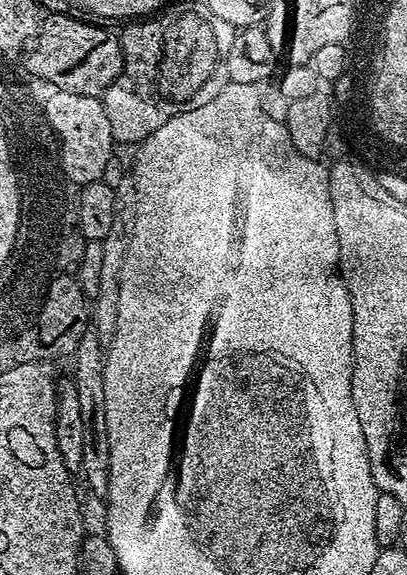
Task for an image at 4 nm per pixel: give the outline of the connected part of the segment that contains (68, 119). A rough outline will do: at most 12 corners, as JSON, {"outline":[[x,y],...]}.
{"outline":[[58,88],[48,114],[72,182],[101,179],[114,149],[103,99]]}

